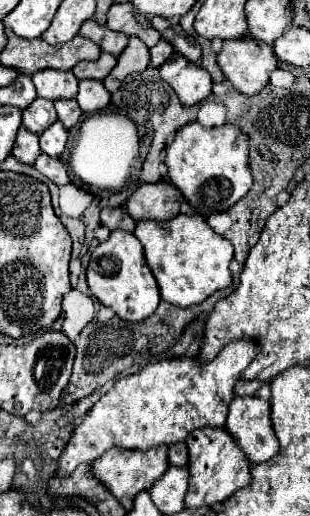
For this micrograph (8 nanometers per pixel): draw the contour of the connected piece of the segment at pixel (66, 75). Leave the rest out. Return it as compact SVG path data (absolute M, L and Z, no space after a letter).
M46 68L32 74L32 80L40 98L48 98L48 100L74 98L78 92L78 80L70 70Z

